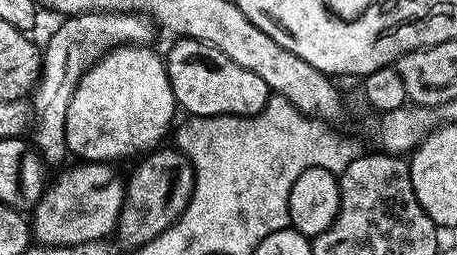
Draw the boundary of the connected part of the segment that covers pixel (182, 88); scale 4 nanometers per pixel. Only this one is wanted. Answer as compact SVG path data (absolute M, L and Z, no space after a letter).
M178 37L172 42L169 54L164 54L165 70L171 79L171 91L175 95L178 106L188 114L189 117L227 117L236 115L239 117L250 117L263 107L271 96L267 83L255 75L255 71L247 71L247 67L239 67L235 59L227 59L223 51L211 47L207 43L197 41L193 37Z

